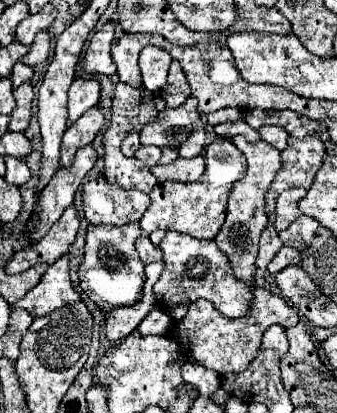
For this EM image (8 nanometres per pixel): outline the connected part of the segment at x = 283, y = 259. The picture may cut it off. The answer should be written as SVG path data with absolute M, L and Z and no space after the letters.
M282 247L282 249L274 255L274 259L270 261L268 271L274 275L274 273L282 271L284 267L288 267L288 265L292 265L292 263L298 263L298 261L300 261L298 249L294 249L294 247Z

